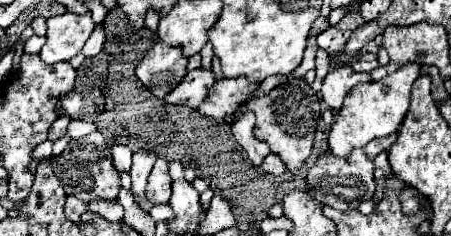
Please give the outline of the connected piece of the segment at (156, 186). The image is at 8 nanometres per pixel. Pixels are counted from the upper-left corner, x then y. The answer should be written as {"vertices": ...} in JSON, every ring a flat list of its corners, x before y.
{"vertices":[[159,157,147,183,147,199,155,203,167,203,171,197,171,175,169,175,169,161]]}

